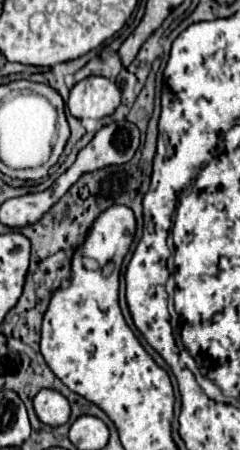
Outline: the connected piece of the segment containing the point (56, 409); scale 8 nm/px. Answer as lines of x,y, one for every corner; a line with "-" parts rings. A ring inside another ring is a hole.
54,389
38,391
34,397
34,409
36,409
38,419
50,427
64,425
70,417
68,399

